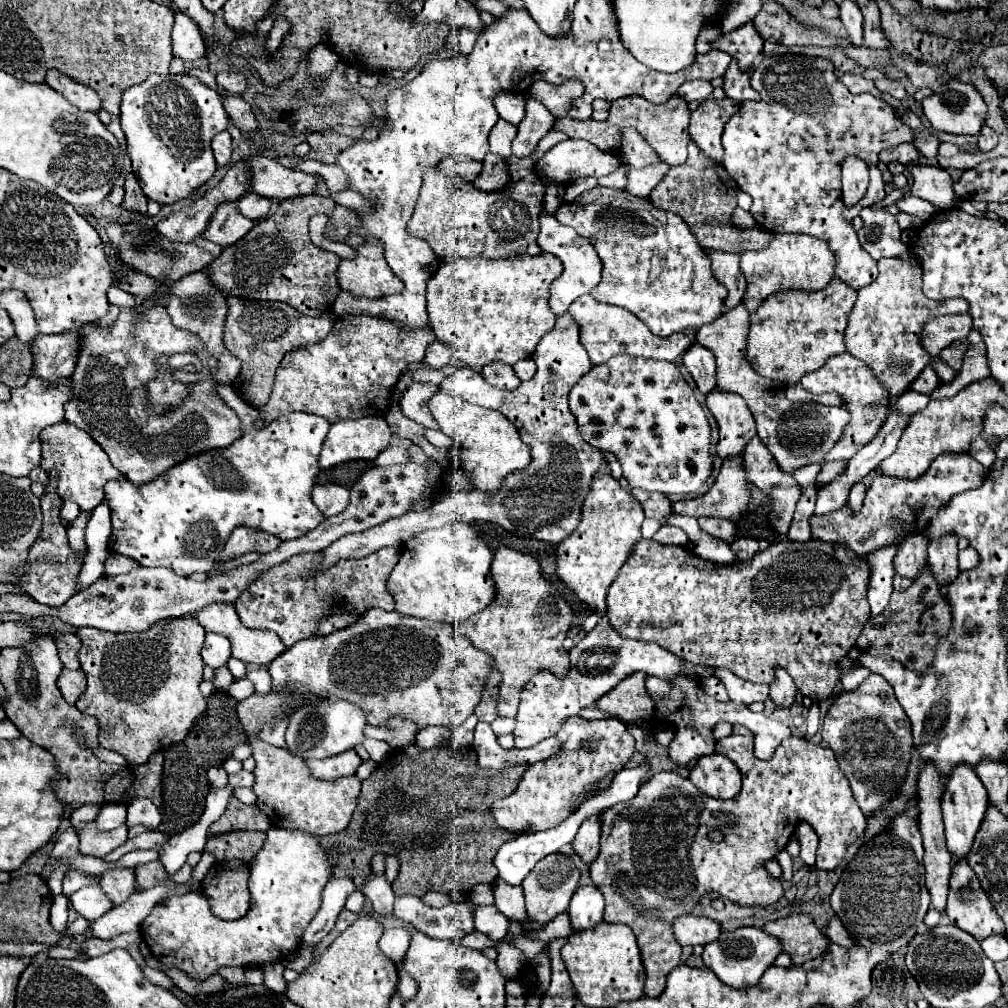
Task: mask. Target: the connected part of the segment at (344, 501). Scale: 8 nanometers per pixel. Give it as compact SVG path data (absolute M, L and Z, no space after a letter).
M326 483L326 485L314 485L312 489L312 501L326 517L342 513L348 505L348 499L350 499L350 493L342 485Z

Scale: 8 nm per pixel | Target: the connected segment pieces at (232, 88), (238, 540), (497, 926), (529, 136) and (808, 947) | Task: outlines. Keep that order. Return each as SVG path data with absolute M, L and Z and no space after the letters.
M220 73L218 87L222 87L232 95L242 95L242 91L246 89L246 79L242 73Z
M238 527L232 531L224 553L220 555L220 561L232 559L232 557L240 557L244 553L256 551L256 553L270 553L274 551L282 541L276 535L270 535L266 531L260 529L250 529L250 527Z
M494 905L476 909L474 923L476 923L476 931L484 933L492 941L500 941L508 931L508 919Z
M530 91L526 95L526 117L518 125L518 135L512 141L512 151L516 157L530 157L538 147L540 139L554 127L556 117L534 97Z
M804 913L768 921L762 929L780 941L782 951L790 955L794 965L820 957L830 943L828 937L814 925L812 917Z

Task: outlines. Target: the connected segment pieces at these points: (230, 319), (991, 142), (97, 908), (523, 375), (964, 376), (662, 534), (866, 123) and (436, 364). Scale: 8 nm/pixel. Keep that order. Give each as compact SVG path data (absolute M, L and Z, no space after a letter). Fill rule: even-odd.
M228 297L224 345L242 363L240 381L232 383L232 389L236 391L236 395L244 403L248 403L256 409L266 405L272 385L274 385L274 373L276 373L282 357L296 347L306 347L306 345L320 343L322 339L326 339L334 321L336 319L332 313L324 313L324 315L312 319L312 317L298 313L296 309L292 309L286 303L246 301L240 297Z
M984 125L980 131L980 137L978 137L978 147L982 151L992 151L996 147L996 143L998 143L998 135L988 125Z
M98 883L74 891L72 895L68 895L68 899L74 905L74 909L82 917L86 917L88 921L96 921L98 917L102 917L104 913L108 913L108 909L112 909L110 899L102 893L102 889L100 889Z
M532 359L518 361L518 363L514 365L514 371L516 371L516 375L518 375L520 381L528 381L528 379L532 379L534 373L536 373L536 363L534 363Z
M970 331L968 343L970 343L970 347L968 347L968 351L964 355L962 369L958 371L958 375L950 383L940 381L940 385L930 393L932 401L936 401L936 399L950 399L956 393L960 393L964 387L968 387L970 383L980 381L980 379L990 375L988 359L986 359L986 345L982 341L982 335L978 331Z
M660 527L660 529L654 533L652 539L658 541L658 543L668 543L668 545L676 543L676 545L680 545L680 547L684 547L684 545L688 543L688 535L686 535L682 529L676 529L676 527Z
M804 55L768 57L754 69L750 85L760 93L760 101L740 103L736 115L732 115L728 125L724 127L722 165L738 183L738 187L750 193L750 197L754 199L750 207L752 217L770 233L806 233L824 239L836 255L834 277L856 291L870 285L878 277L876 261L872 261L872 257L868 257L868 253L860 247L856 231L852 227L852 217L856 217L864 205L874 205L886 197L883 176L876 167L878 153L900 143L912 143L916 137L914 131L900 121L898 113L884 99L874 97L872 93L852 95L838 81L828 59ZM848 155L860 157L870 169L870 185L858 205L844 205L842 201L840 165Z
M432 341L426 349L422 365L430 367L430 369L442 369L452 363L452 357L454 357L454 349L450 345L446 345L442 341Z

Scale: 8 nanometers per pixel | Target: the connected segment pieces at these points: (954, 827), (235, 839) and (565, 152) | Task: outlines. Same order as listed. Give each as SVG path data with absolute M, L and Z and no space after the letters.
M956 765L956 771L952 771L952 777L948 779L948 785L942 795L942 813L944 813L944 833L946 833L946 847L954 861L968 857L972 849L974 835L980 829L980 823L988 811L988 793L978 779L974 769L968 769L968 765Z
M230 831L220 835L210 835L206 849L216 857L216 861L232 861L242 859L246 863L252 861L254 853L264 845L264 833L260 831Z
M569 138L547 151L542 159L536 161L536 167L542 175L570 183L584 175L604 177L618 163L616 155L602 151L586 140Z

